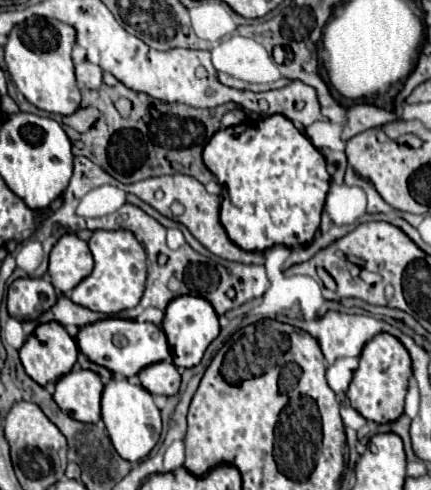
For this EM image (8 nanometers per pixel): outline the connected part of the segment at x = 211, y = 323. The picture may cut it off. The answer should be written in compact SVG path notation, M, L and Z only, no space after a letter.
M179 296L169 302L163 318L163 332L167 334L167 342L171 348L173 364L177 368L193 368L201 362L207 346L219 336L219 316L213 306L199 296Z

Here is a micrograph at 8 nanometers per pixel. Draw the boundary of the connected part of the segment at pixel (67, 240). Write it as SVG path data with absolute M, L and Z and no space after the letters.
M83 230L77 234L65 234L53 246L49 254L49 278L51 284L61 292L67 294L73 290L83 278L87 278L93 270L93 256L89 252L87 242L91 238L91 230Z

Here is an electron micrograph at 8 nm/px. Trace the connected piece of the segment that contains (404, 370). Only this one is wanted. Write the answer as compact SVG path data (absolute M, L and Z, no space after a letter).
M377 334L371 342L367 342L367 346L359 356L359 368L353 374L351 386L347 390L347 398L351 406L367 422L387 424L403 414L409 378L411 378L411 358L403 348L403 344L389 334Z

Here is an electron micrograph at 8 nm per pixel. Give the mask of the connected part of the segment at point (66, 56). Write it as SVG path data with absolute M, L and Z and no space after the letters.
M31 16L17 24L5 44L5 64L17 90L39 110L53 114L73 114L79 108L81 96L75 86L71 48L75 30L59 20Z

